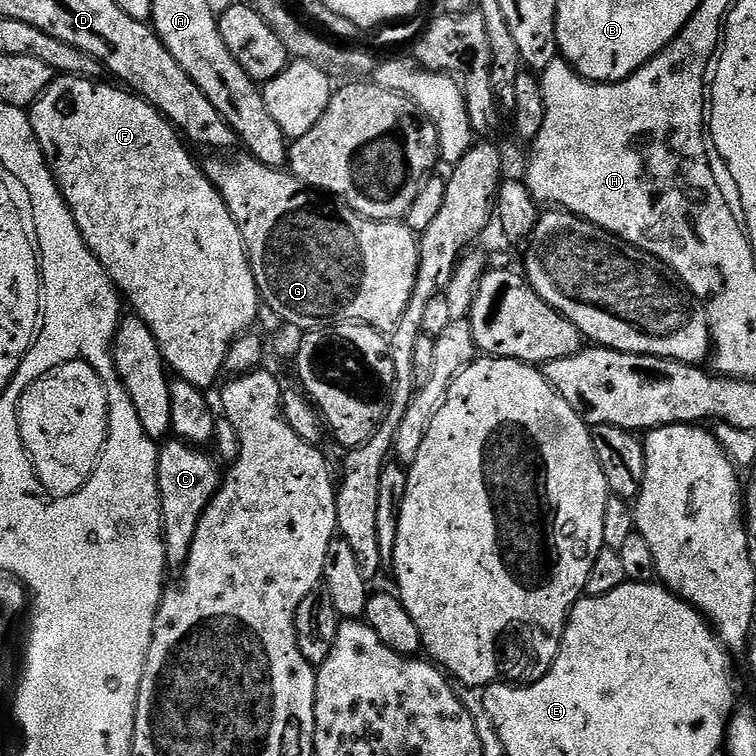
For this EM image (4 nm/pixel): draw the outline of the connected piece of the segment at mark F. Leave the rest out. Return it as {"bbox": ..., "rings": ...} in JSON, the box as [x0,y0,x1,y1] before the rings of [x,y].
{"bbox":[30,75,262,390],"rings":[[[57,75],[47,92],[42,93],[30,109],[32,129],[40,144],[40,149],[44,151],[44,157],[48,159],[48,167],[51,168],[52,175],[56,178],[56,185],[60,188],[64,201],[68,203],[74,214],[74,222],[86,246],[96,255],[98,262],[102,262],[102,266],[108,271],[108,277],[116,285],[116,290],[126,301],[127,307],[129,304],[132,307],[129,309],[135,315],[140,316],[142,322],[146,322],[146,326],[150,326],[160,347],[160,353],[164,356],[165,365],[179,379],[190,382],[201,390],[208,390],[208,387],[219,378],[220,372],[225,371],[224,363],[230,346],[242,333],[249,331],[255,325],[252,323],[255,322],[260,308],[262,309],[260,291],[248,261],[248,252],[244,249],[244,239],[226,202],[220,197],[220,191],[208,181],[208,175],[198,160],[196,164],[195,158],[184,149],[185,141],[181,139],[176,129],[147,100],[115,83],[112,83],[113,85],[104,83],[100,80],[83,80],[80,76]]]}

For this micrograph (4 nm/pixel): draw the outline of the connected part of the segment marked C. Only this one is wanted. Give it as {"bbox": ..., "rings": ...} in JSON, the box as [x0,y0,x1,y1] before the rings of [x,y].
{"bbox":[156,438,222,569],"rings":[[[175,438],[169,439],[159,449],[156,469],[164,523],[164,558],[169,569],[183,569],[198,530],[198,522],[222,483],[222,468],[220,472],[219,466],[204,452],[207,451],[203,447],[185,444],[183,440]]]}

